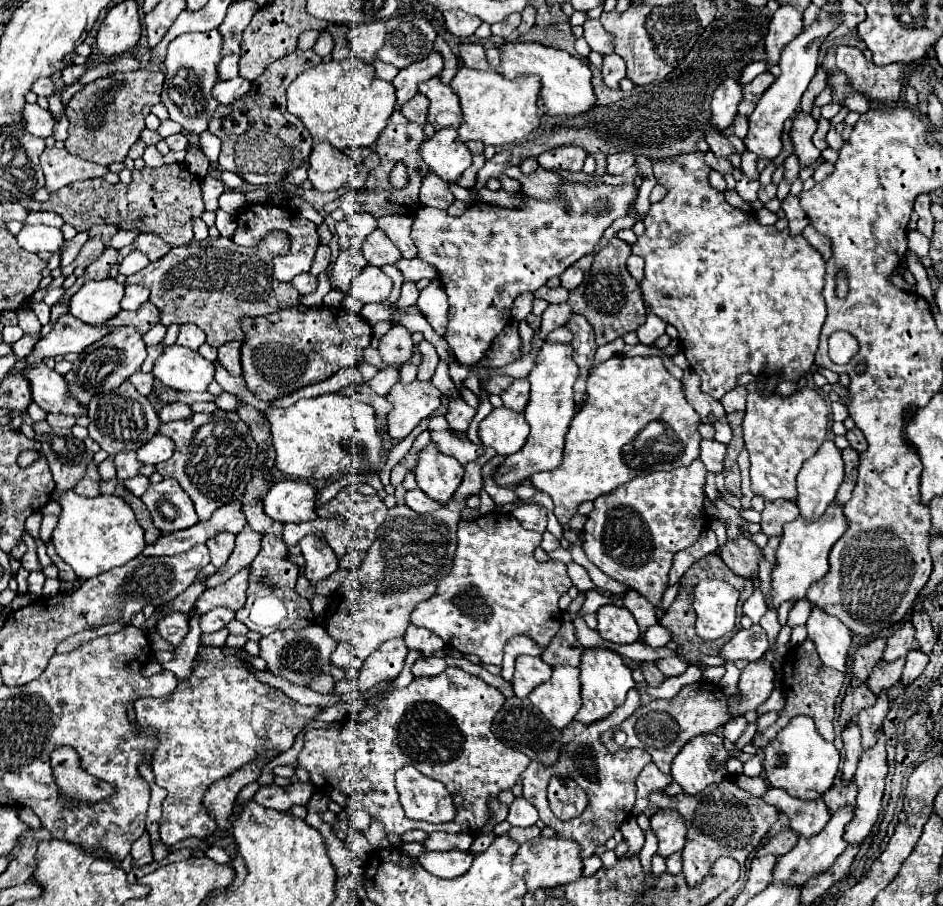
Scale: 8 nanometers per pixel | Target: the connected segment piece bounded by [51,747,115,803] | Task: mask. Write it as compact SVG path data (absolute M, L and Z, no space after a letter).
M59 747L57 751L53 751L51 763L53 765L65 765L65 769L55 767L53 773L57 777L57 785L65 793L69 793L71 797L95 803L95 801L101 801L101 799L111 797L115 793L109 783L95 779L81 769L79 757L71 747Z

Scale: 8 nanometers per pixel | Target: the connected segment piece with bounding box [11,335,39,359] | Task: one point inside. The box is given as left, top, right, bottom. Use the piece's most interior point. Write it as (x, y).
(22, 348)

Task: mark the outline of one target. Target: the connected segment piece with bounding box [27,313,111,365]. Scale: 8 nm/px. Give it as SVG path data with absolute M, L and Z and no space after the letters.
M65 313L59 317L59 321L53 325L51 333L41 339L33 353L27 359L27 365L39 363L45 357L57 357L67 353L81 353L95 341L103 339L111 329L109 327L91 327L89 323L81 323L77 317Z

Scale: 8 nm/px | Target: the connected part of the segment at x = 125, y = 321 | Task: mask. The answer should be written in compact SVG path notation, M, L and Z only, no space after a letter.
M143 303L137 311L119 311L115 319L109 319L109 327L121 327L121 325L133 325L137 331L147 333L155 323L159 321L159 311L153 307L153 303Z

